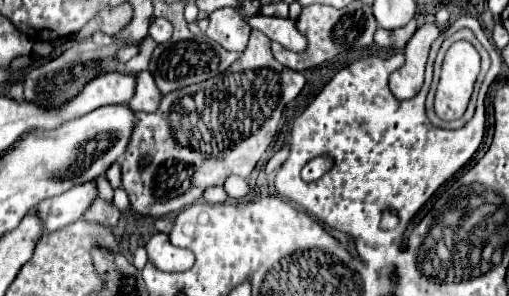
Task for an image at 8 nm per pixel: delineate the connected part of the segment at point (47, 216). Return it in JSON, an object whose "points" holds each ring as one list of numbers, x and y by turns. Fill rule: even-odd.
{"points":[[83,182,73,186,65,194,41,202,35,210,41,214,45,222,45,230,55,232,71,222,77,222,87,212,87,208,97,200,97,196,99,196,97,184]]}

